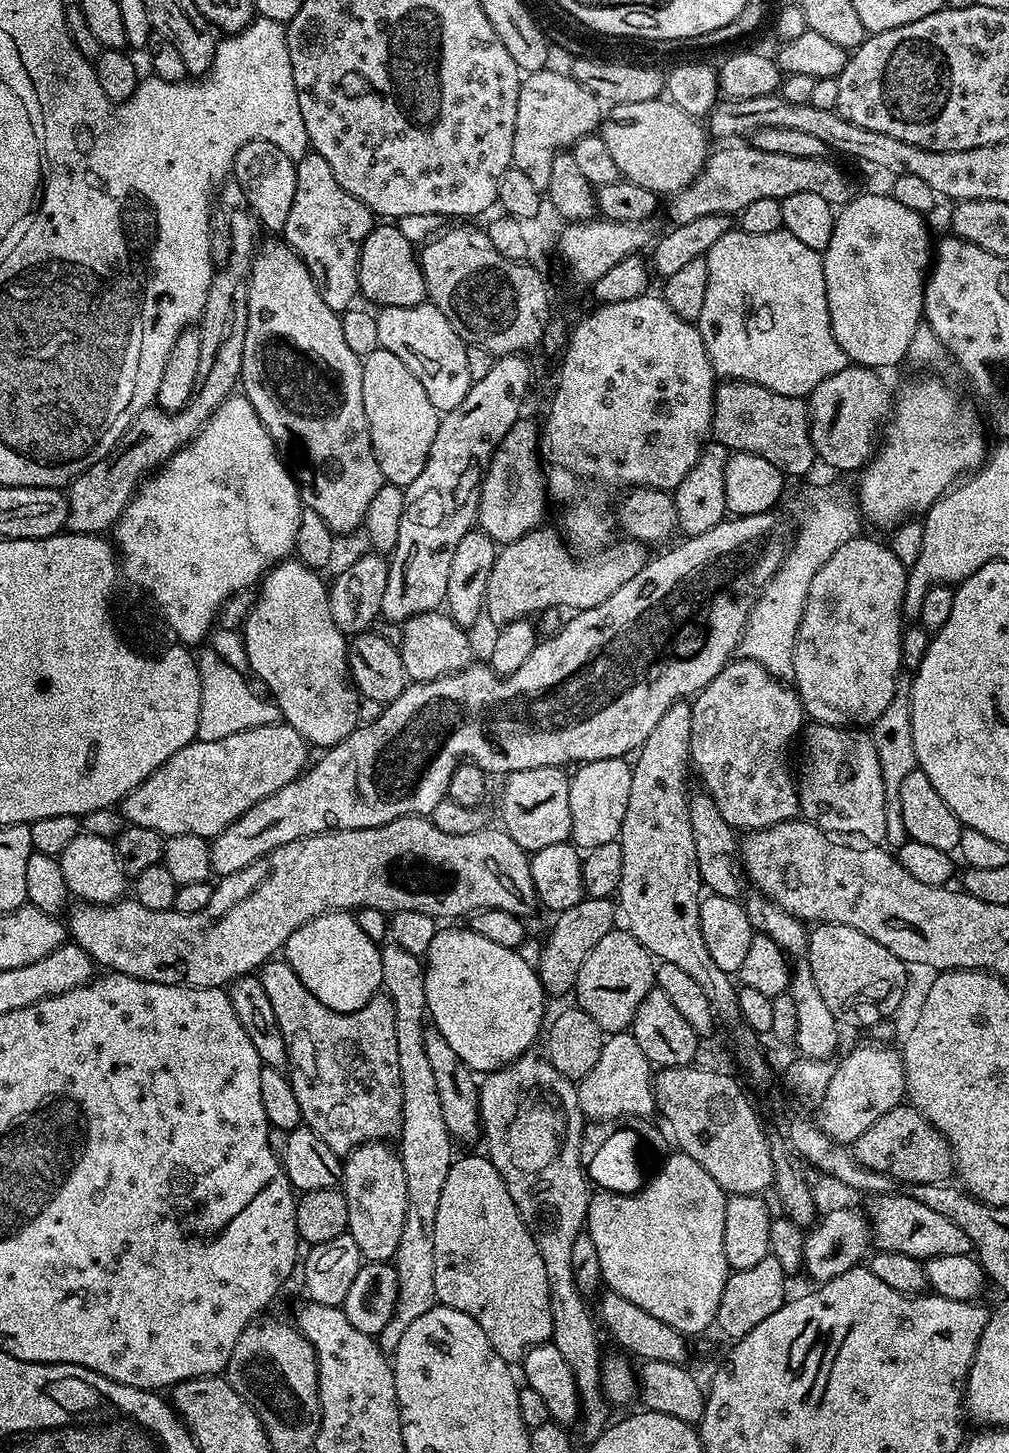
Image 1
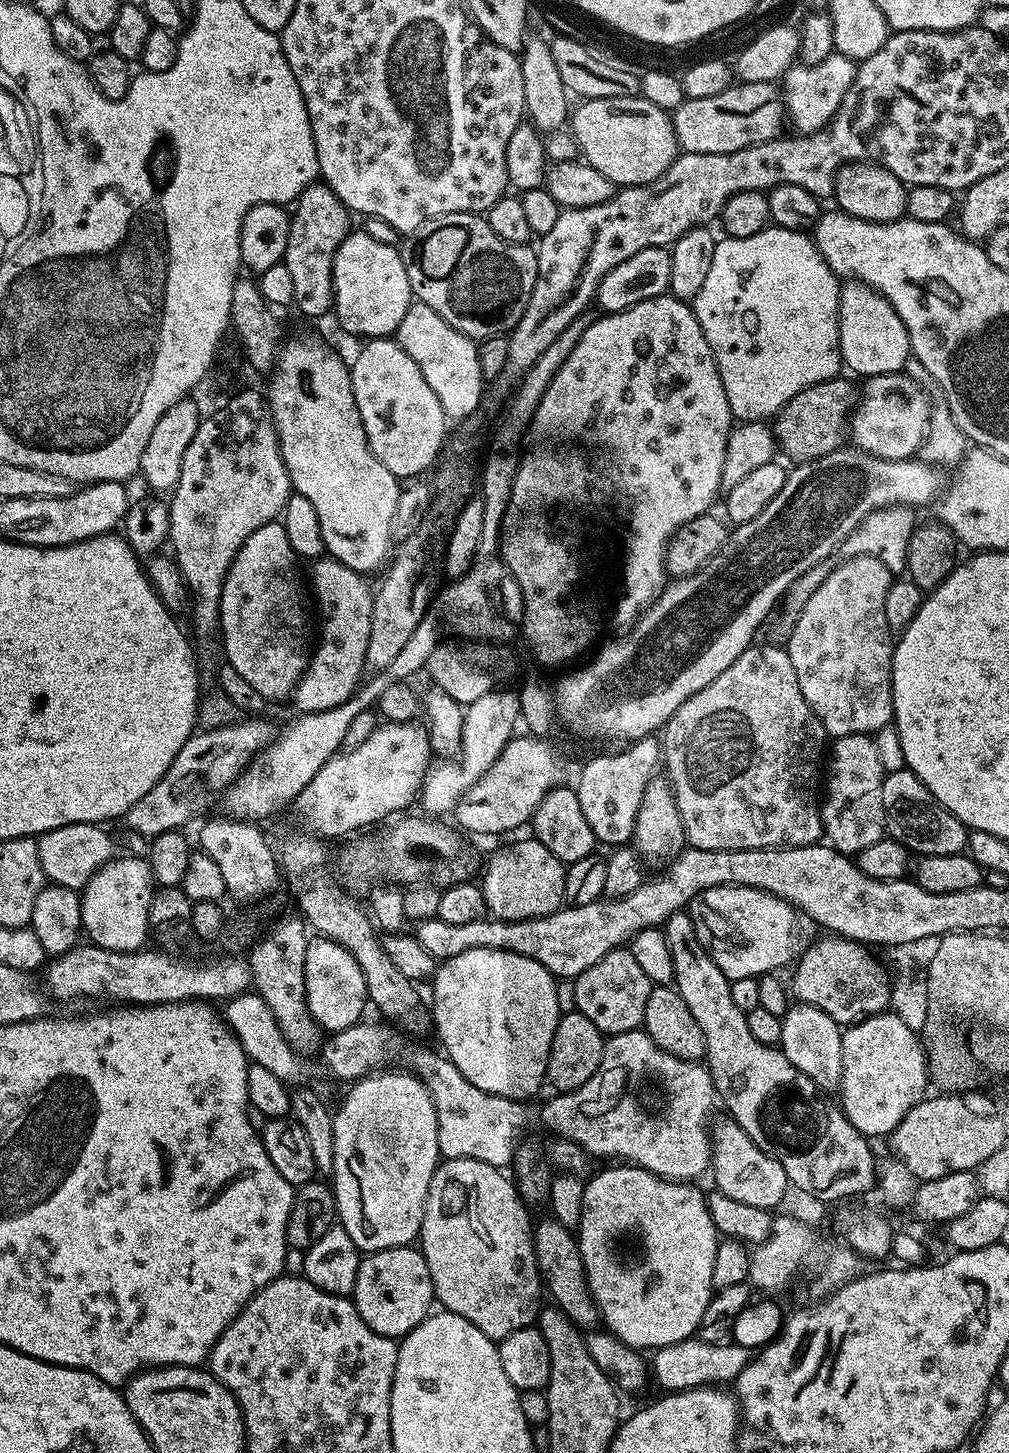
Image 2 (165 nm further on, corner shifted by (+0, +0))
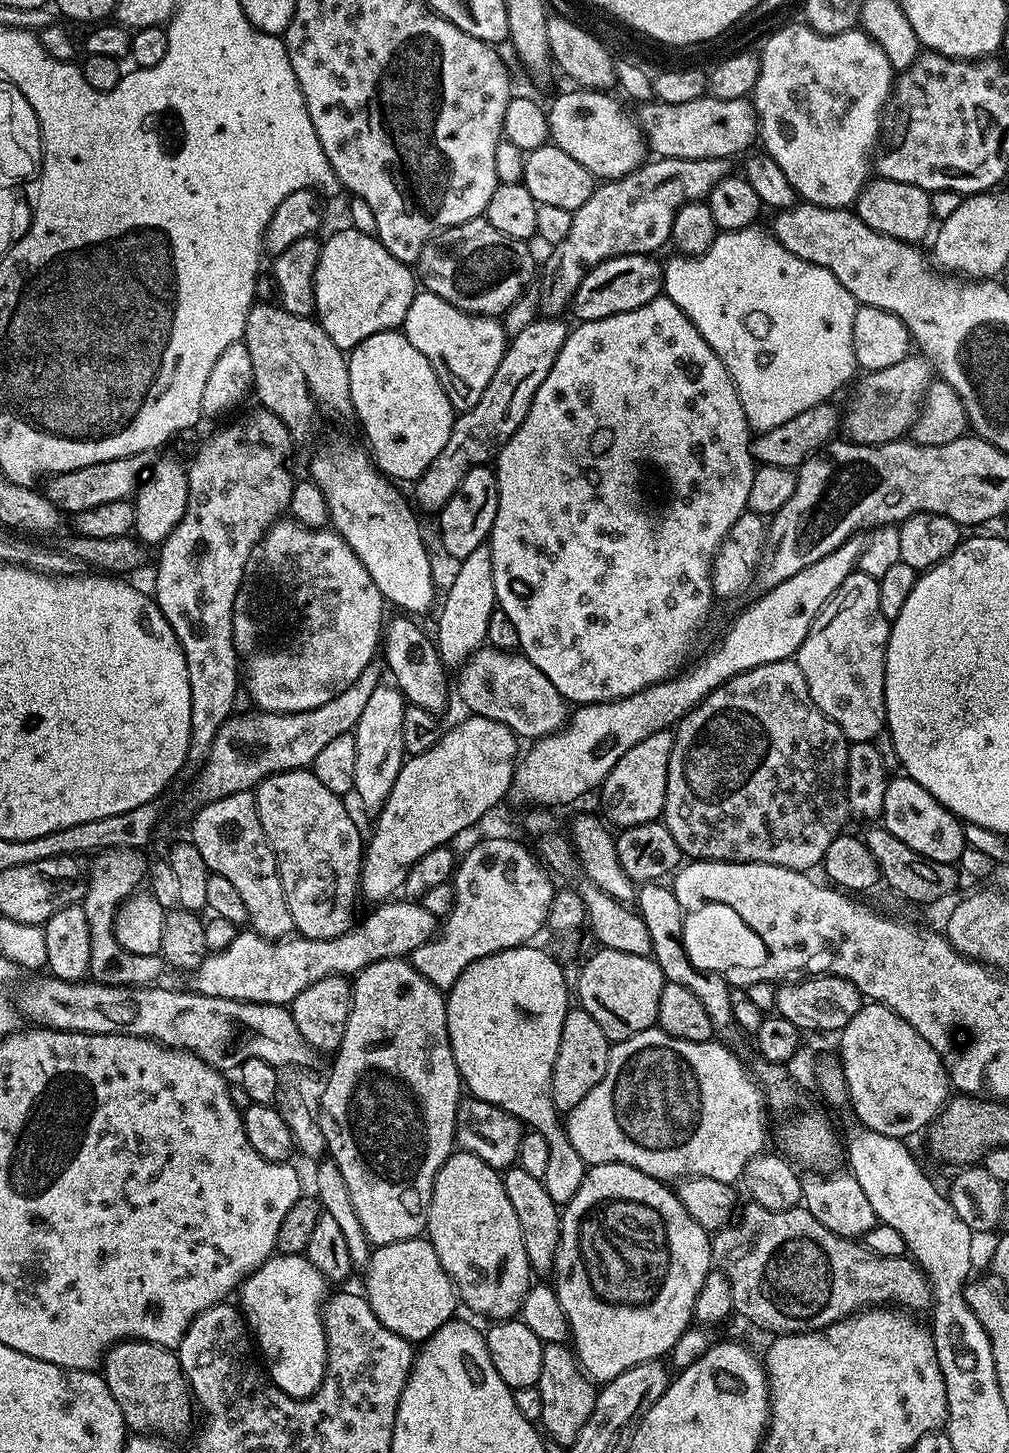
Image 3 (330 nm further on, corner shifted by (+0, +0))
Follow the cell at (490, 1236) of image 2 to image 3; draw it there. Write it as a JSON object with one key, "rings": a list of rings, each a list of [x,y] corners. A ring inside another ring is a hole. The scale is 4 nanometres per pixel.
{"rings":[[[453,1151],[438,1170],[432,1187],[428,1207],[426,1238],[438,1254],[438,1262],[452,1279],[459,1303],[480,1316],[489,1316],[489,1321],[510,1320],[519,1313],[524,1295],[534,1280],[534,1273],[526,1258],[526,1246],[522,1246],[522,1226],[518,1226],[518,1214],[506,1198],[504,1177],[482,1158],[472,1152]]]}

